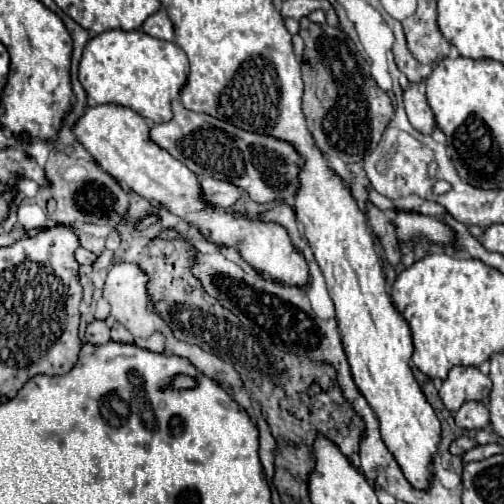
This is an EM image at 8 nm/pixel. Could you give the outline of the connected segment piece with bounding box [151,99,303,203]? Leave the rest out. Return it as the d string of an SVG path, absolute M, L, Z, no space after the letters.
M175 99L171 107L173 119L151 129L151 139L159 147L167 149L175 159L185 163L201 179L209 175L213 179L231 181L259 203L293 201L297 189L297 173L303 165L303 159L289 143L269 135L247 133L231 123L225 123L205 113L193 113L185 109L179 99Z

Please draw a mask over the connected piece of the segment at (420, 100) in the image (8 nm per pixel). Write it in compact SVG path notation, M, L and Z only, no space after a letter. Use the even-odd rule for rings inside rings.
M409 83L409 87L403 91L403 105L407 111L407 117L411 125L421 133L431 133L435 125L435 117L431 107L427 105L427 99L419 93L419 87L415 83Z

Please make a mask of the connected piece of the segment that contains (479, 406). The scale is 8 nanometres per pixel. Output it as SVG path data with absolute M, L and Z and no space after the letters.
M467 401L459 411L453 413L457 427L463 429L481 429L489 425L489 409L481 401Z

